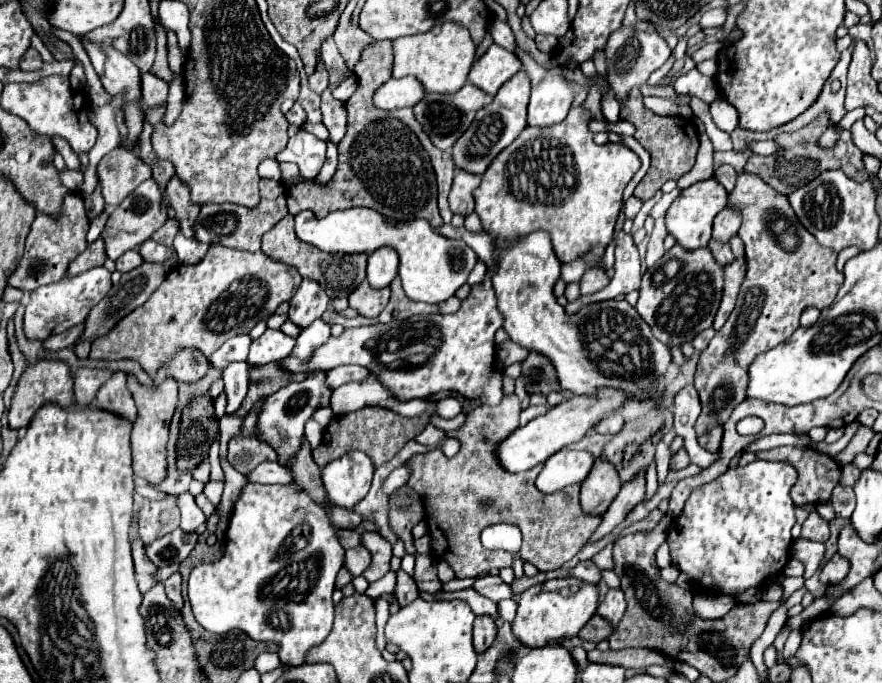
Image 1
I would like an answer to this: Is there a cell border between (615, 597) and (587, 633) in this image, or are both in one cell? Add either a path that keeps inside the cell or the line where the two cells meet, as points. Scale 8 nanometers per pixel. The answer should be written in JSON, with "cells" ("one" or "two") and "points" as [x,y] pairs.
{"cells":"two","points":[[596,612],[601,617],[608,619],[614,626]]}

